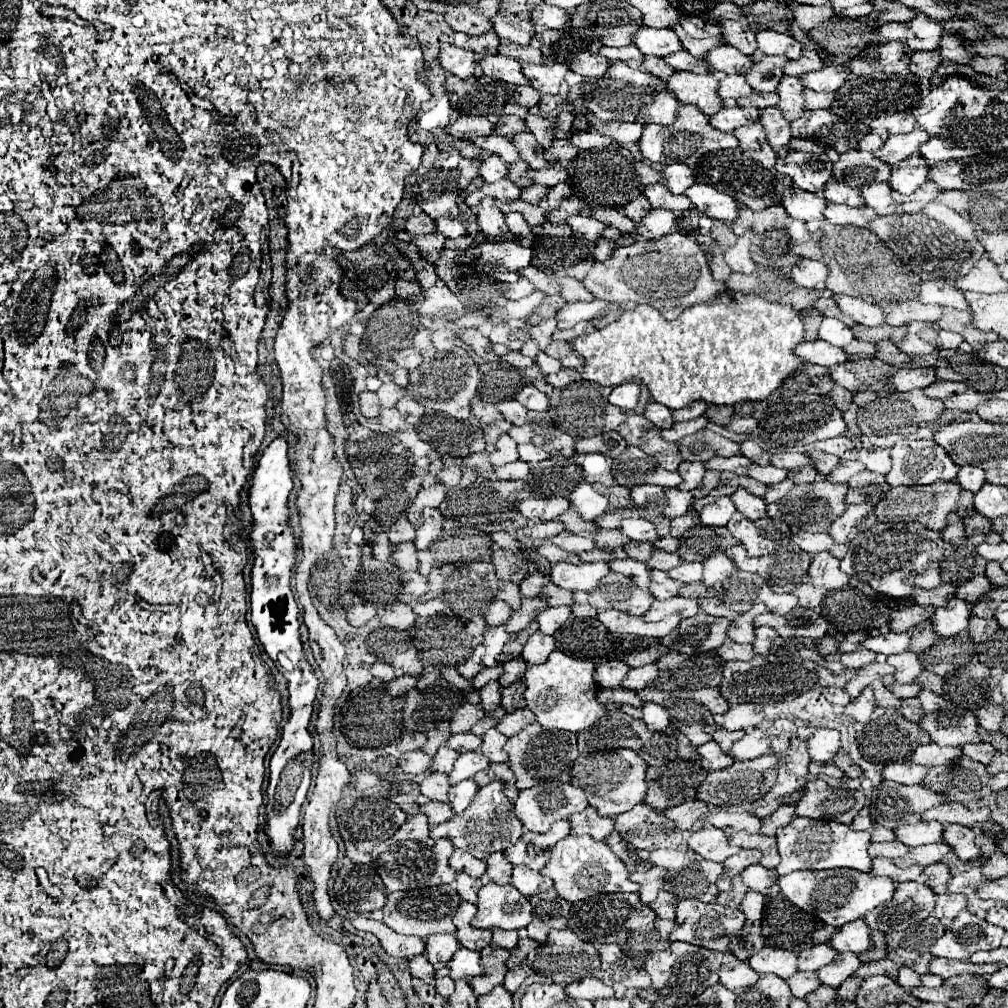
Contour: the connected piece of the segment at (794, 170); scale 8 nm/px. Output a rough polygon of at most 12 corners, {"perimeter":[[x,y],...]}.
{"perimeter":[[788,151],[776,169],[798,189],[822,195],[832,179],[826,153]]}

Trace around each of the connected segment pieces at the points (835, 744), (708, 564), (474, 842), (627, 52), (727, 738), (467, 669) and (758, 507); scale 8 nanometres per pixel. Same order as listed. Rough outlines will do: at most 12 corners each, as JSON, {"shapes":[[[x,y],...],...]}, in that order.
{"shapes":[[[836,729],[806,739],[812,761],[828,763],[840,749]],[[724,553],[708,557],[704,585],[730,577],[736,565]],[[504,785],[480,787],[470,807],[430,829],[478,859],[524,833]],[[634,45],[600,47],[602,57],[640,69],[642,53]],[[708,725],[716,743],[722,745],[724,751],[732,747],[732,743],[744,735],[744,731],[730,731],[716,725]],[[468,657],[456,669],[462,677],[472,679],[482,665],[476,657]],[[744,489],[730,499],[750,521],[766,515],[766,503]]]}

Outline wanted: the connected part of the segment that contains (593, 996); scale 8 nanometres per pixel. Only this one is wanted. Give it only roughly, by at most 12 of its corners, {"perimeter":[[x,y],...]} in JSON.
{"perimeter":[[582,977],[568,985],[568,997],[596,1001],[614,991],[596,977]]}

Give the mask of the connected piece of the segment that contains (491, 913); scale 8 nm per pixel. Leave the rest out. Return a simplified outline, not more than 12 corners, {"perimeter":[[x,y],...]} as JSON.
{"perimeter":[[512,885],[478,891],[478,929],[522,929],[532,907]]}

